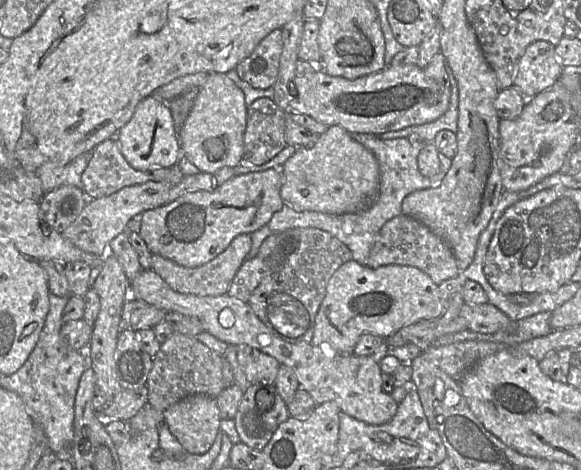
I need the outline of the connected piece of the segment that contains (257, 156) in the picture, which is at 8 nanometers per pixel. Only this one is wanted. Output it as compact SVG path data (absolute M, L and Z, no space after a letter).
M272 98L256 99L247 110L243 160L264 164L286 145L285 111Z

